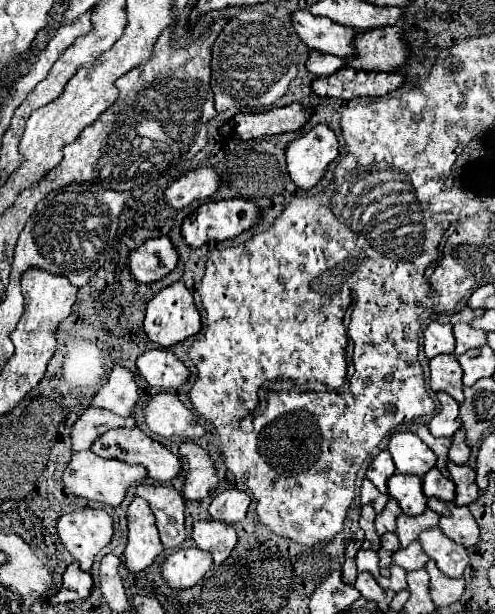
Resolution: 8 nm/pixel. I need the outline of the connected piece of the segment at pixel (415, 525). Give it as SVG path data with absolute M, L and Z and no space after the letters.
M426 509L422 515L410 517L410 515L400 515L396 519L396 535L400 539L400 547L408 547L412 541L418 539L418 533L430 527L438 525L438 513L434 513L432 509Z

